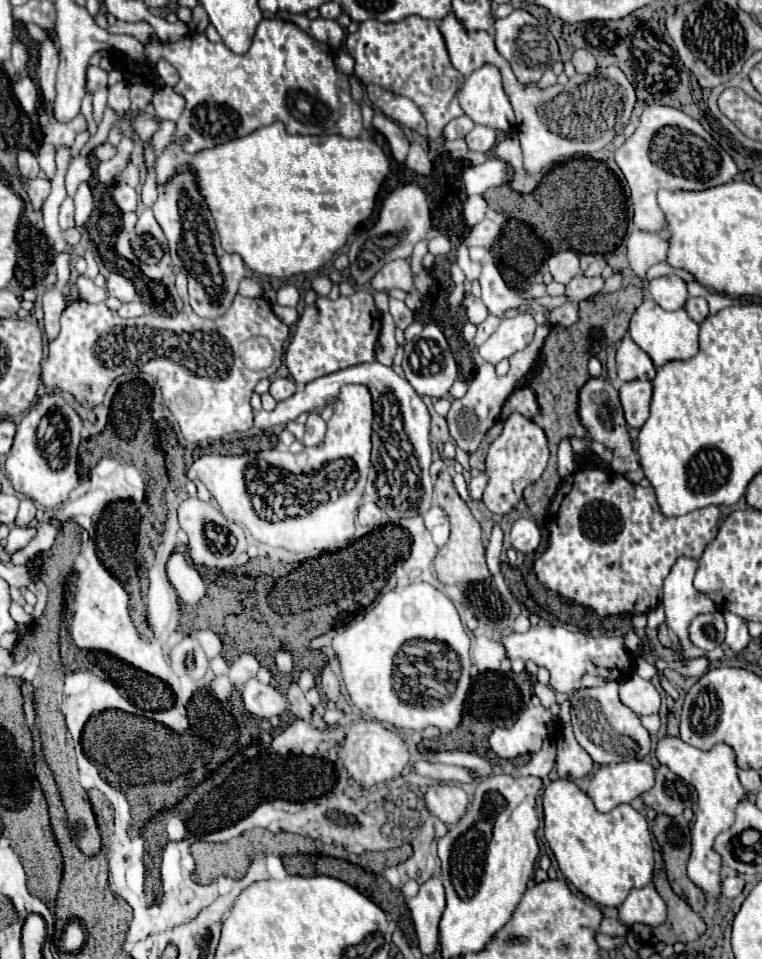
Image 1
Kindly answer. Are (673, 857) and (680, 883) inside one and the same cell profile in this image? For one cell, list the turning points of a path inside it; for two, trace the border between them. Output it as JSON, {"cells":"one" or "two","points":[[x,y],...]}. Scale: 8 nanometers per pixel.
{"cells":"one","points":[[677,870]]}

